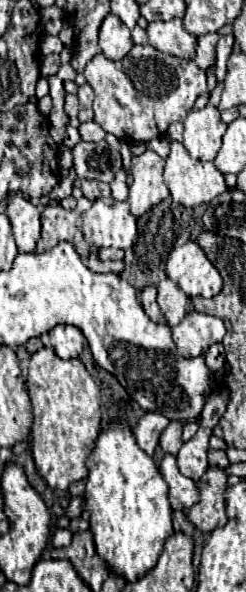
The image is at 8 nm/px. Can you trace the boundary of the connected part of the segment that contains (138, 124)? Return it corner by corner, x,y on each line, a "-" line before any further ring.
135,45
121,61
95,55
85,67
85,79
95,91
95,121
125,143
165,135
169,125
183,121
197,97
207,91
205,71
193,61
161,53
151,45

